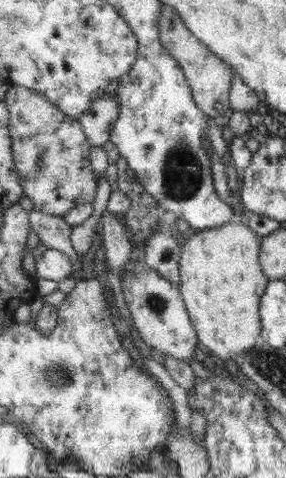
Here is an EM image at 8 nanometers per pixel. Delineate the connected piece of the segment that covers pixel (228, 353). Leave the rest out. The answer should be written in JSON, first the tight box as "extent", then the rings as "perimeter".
{"extent":[179,220,270,361],"perimeter":[[[234,220],[221,227],[200,230],[193,234],[182,247],[179,286],[190,318],[196,327],[199,341],[213,355],[225,361],[229,359],[235,361],[239,355],[255,347],[264,330],[260,316],[260,303],[270,279],[265,275],[260,262],[261,239],[262,237],[248,225]]]}

